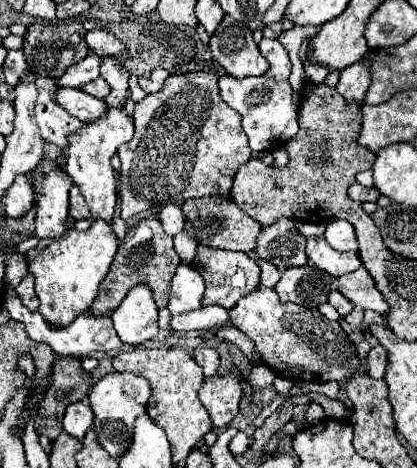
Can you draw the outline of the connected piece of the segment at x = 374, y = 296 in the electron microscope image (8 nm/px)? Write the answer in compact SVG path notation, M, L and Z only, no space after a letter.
M360 267L348 275L336 277L334 279L334 287L346 297L350 299L356 307L362 309L372 309L376 313L386 315L388 311L388 303L384 301L384 297L380 295L380 291L374 285L374 279L370 277L366 267Z

